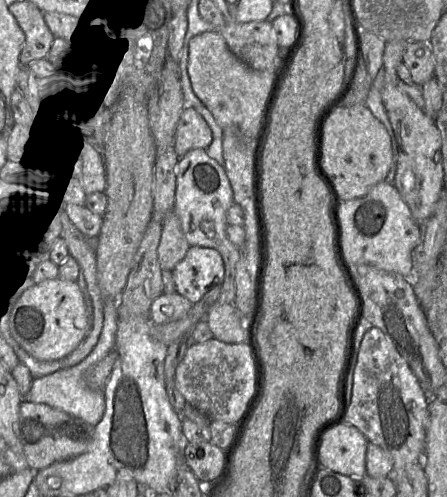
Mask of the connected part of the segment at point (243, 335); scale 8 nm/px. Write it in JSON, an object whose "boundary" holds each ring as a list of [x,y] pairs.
{"boundary":[[[216,303],[206,315],[206,321],[213,338],[228,344],[250,344],[250,326],[248,320],[238,312],[234,304]]]}

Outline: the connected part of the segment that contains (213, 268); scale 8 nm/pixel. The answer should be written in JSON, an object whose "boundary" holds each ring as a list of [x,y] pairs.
{"boundary":[[[190,246],[171,272],[175,291],[191,304],[197,303],[211,289],[221,285],[225,278],[220,253],[201,246]]]}

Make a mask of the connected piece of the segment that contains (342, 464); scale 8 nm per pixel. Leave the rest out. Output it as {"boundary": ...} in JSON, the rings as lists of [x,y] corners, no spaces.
{"boundary":[[[346,423],[327,430],[319,447],[322,468],[356,481],[366,474],[368,443],[357,428]]]}

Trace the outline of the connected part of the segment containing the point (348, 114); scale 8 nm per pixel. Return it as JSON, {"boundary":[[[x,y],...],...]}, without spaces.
{"boundary":[[[365,104],[342,105],[332,112],[324,125],[322,167],[331,178],[342,202],[365,196],[375,185],[384,181],[393,159],[393,149],[384,125]]]}

